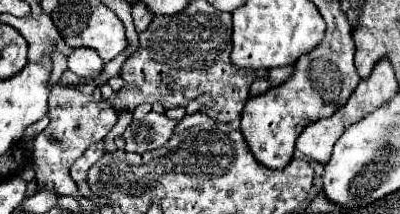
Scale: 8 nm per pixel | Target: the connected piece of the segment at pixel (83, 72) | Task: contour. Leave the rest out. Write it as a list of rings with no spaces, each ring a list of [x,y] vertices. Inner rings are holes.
[[[76,48],[72,50],[70,58],[68,58],[68,68],[82,78],[94,78],[102,72],[104,62],[100,60],[100,56],[90,50],[90,48]]]

